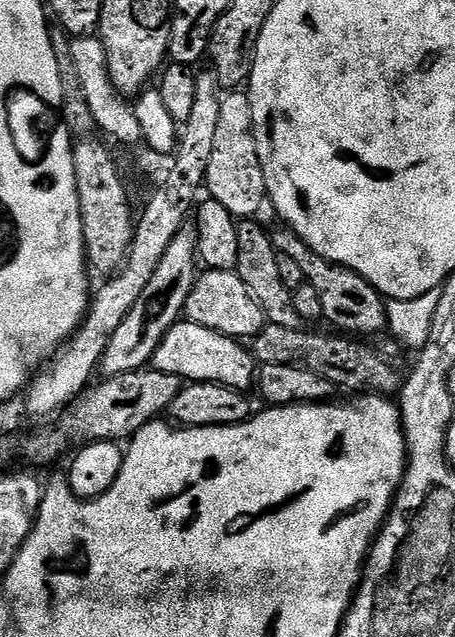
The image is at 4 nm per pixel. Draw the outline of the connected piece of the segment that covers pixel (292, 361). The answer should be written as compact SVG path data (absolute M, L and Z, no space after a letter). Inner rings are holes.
M267 324L252 341L252 352L259 366L295 365L316 371L339 390L351 389L354 395L394 395L403 385L403 374L398 374L393 360L387 359L377 348L358 339L330 333L306 333L305 328L293 329ZM338 336L338 337L333 337Z

